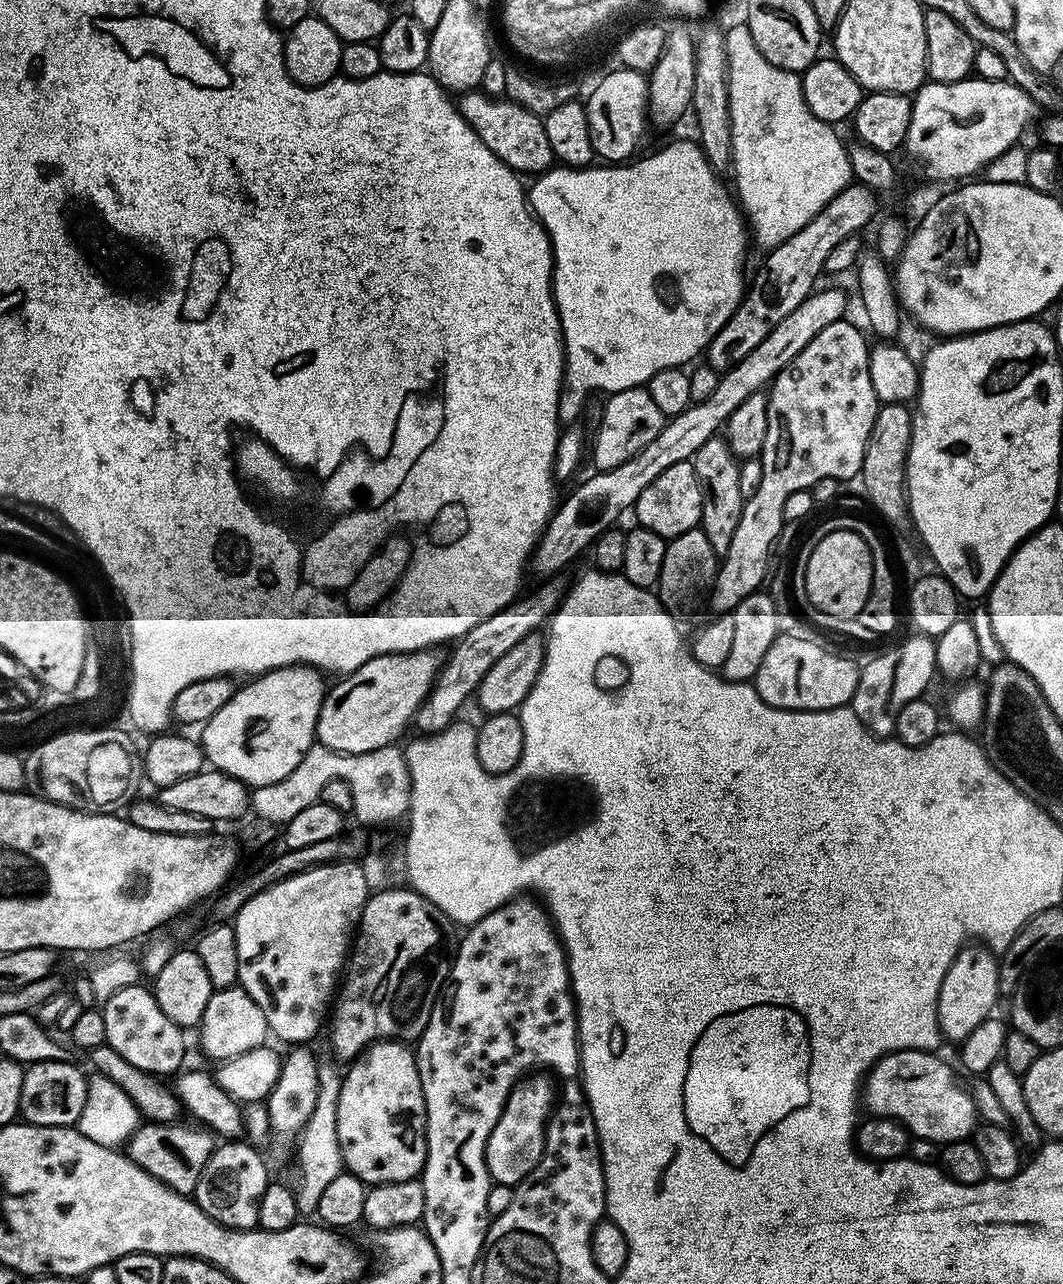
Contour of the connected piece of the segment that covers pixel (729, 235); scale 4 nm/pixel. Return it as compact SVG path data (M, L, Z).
M695 139L676 140L673 144L658 149L653 156L643 156L641 155L635 162L600 166L604 168L553 166L531 181L533 182L532 188L530 184L530 191L527 193L533 217L540 221L540 225L544 227L548 232L548 237L552 240L554 261L552 292L556 295L556 309L560 315L560 333L564 335L563 387L567 389L561 391L556 418L564 426L577 423L579 416L576 415L583 410L584 399L587 398L588 392L611 394L627 388L638 388L647 385L648 379L658 374L658 370L691 365L697 359L695 356L699 352L701 355L707 349L708 343L716 337L718 330L726 326L726 322L736 313L736 308L744 299L746 291L744 255L748 252L750 232L733 193L729 189L729 193L724 189L723 182L716 177L719 175L704 157L704 151L700 148L699 143Z

